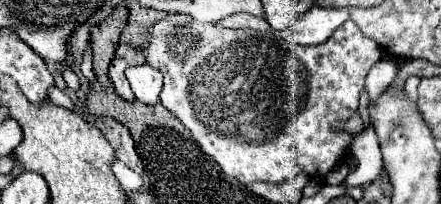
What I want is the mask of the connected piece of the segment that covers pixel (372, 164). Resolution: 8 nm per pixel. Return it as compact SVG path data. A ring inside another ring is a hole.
M369 117L369 125L353 137L351 151L353 151L358 164L353 168L353 171L349 171L345 183L353 185L353 187L363 187L365 183L373 181L379 175L381 165L383 165L381 151L379 151L379 139L377 139L377 133L373 129L371 117Z

